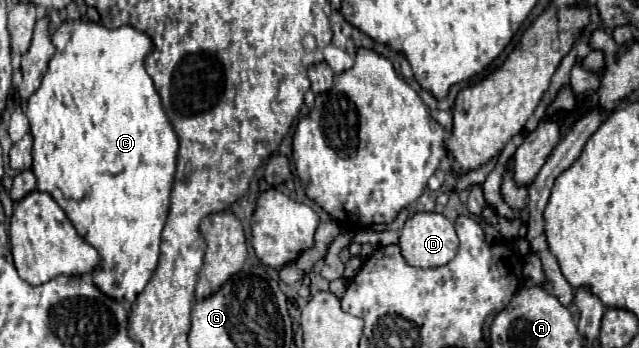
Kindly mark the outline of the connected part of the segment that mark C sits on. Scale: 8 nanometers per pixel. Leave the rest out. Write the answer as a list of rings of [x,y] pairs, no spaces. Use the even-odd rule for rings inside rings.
[[[66,20],[62,22],[60,28],[54,30],[52,34],[52,44],[56,46],[56,52],[48,64],[48,72],[42,78],[40,88],[28,98],[24,114],[30,120],[30,134],[34,140],[32,146],[32,158],[34,158],[34,166],[32,172],[36,174],[38,180],[38,190],[40,192],[48,192],[58,206],[68,214],[68,218],[72,220],[72,224],[76,226],[78,234],[84,236],[84,240],[88,244],[92,244],[100,256],[102,262],[100,266],[94,270],[92,278],[94,284],[112,298],[126,298],[126,300],[136,300],[136,296],[144,290],[144,286],[148,284],[148,280],[152,278],[152,274],[156,272],[158,266],[158,258],[160,258],[160,234],[162,228],[166,224],[168,218],[168,210],[170,210],[170,192],[172,192],[172,184],[174,184],[174,174],[176,174],[176,158],[178,158],[178,138],[176,132],[162,108],[162,100],[154,88],[152,78],[148,76],[146,68],[144,68],[144,58],[154,50],[152,38],[140,30],[136,30],[134,26],[120,26],[120,28],[106,28],[100,22],[90,22],[90,20]]]

